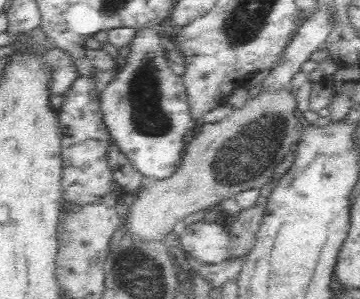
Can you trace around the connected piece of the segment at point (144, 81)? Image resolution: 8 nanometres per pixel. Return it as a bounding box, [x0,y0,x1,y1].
[99,27,199,181]

